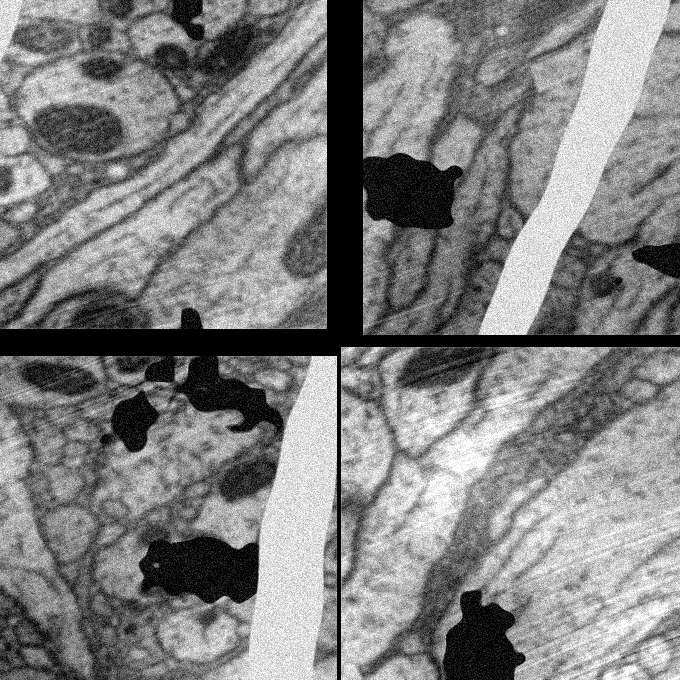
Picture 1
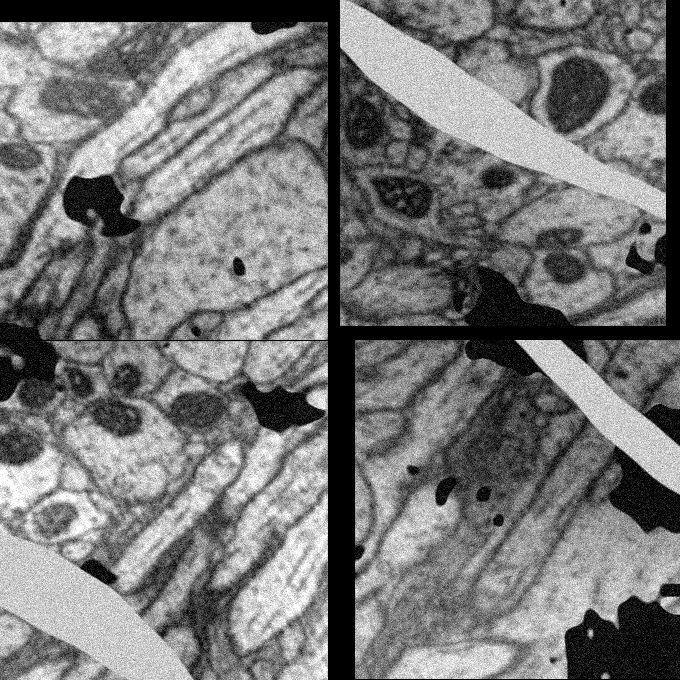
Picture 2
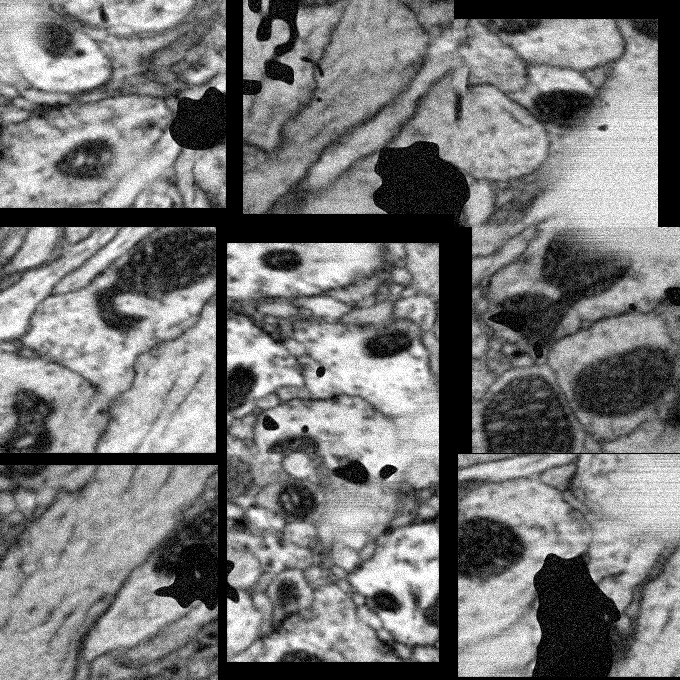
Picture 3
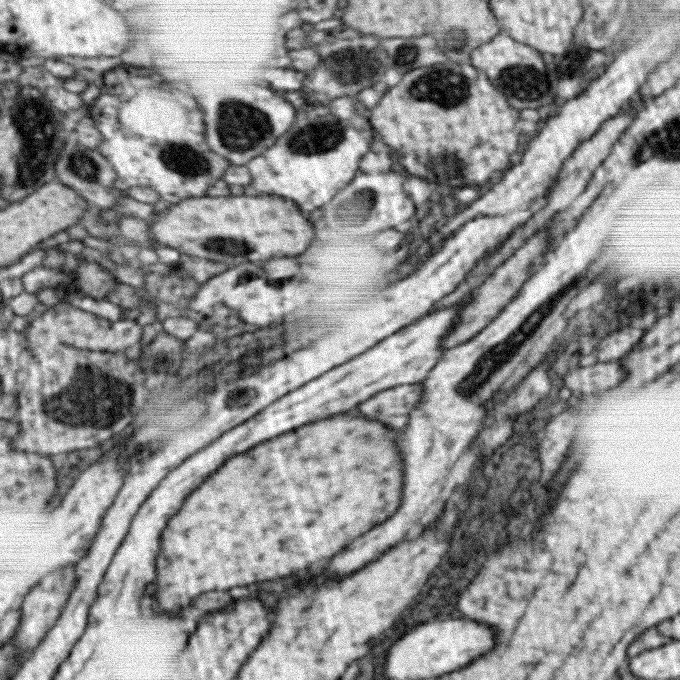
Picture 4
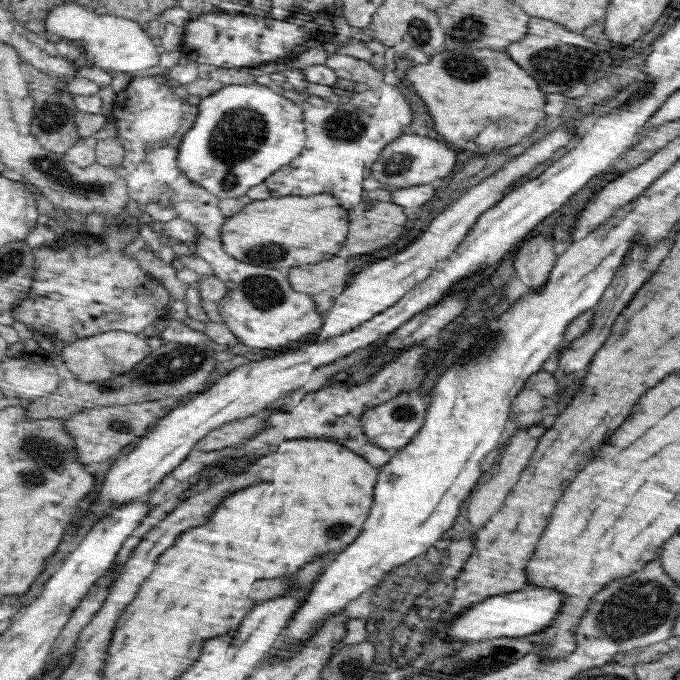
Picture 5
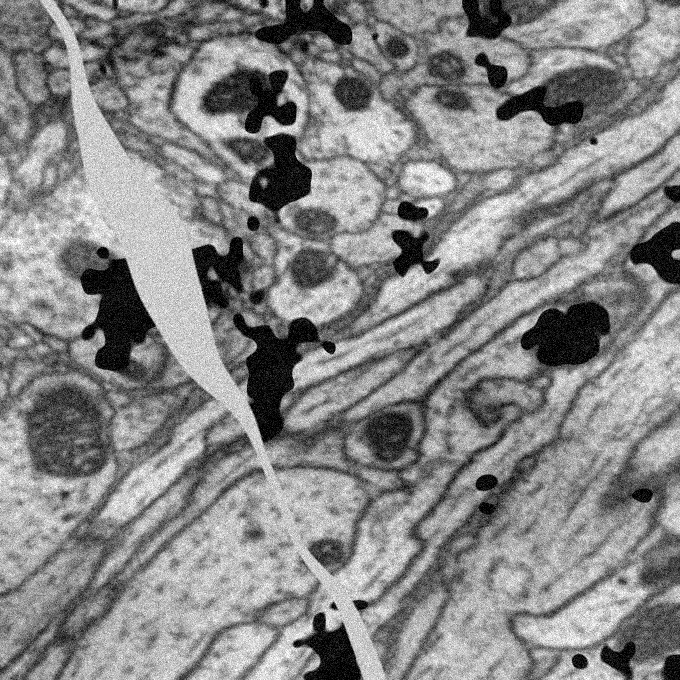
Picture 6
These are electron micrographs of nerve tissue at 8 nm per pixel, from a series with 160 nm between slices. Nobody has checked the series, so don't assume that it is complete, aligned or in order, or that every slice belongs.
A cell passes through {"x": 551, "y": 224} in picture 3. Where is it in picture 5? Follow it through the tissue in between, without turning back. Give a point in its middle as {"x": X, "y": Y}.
{"x": 534, "y": 263}

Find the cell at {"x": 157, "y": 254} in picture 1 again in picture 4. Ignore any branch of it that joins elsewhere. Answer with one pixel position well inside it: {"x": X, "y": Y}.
{"x": 402, "y": 360}

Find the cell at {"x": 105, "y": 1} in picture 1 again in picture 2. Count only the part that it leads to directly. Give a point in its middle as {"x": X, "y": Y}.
{"x": 137, "y": 366}

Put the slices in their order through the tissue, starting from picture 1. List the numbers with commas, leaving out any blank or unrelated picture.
1, 4, 2, 5, 6, 3

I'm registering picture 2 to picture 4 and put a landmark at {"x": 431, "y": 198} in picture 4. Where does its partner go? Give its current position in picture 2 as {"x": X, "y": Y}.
{"x": 109, "y": 514}

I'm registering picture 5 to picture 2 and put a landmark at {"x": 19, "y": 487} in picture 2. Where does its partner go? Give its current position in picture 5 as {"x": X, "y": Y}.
{"x": 334, "y": 176}

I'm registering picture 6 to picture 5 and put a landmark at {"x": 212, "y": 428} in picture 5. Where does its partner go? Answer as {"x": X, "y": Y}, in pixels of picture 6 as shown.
{"x": 201, "y": 418}

